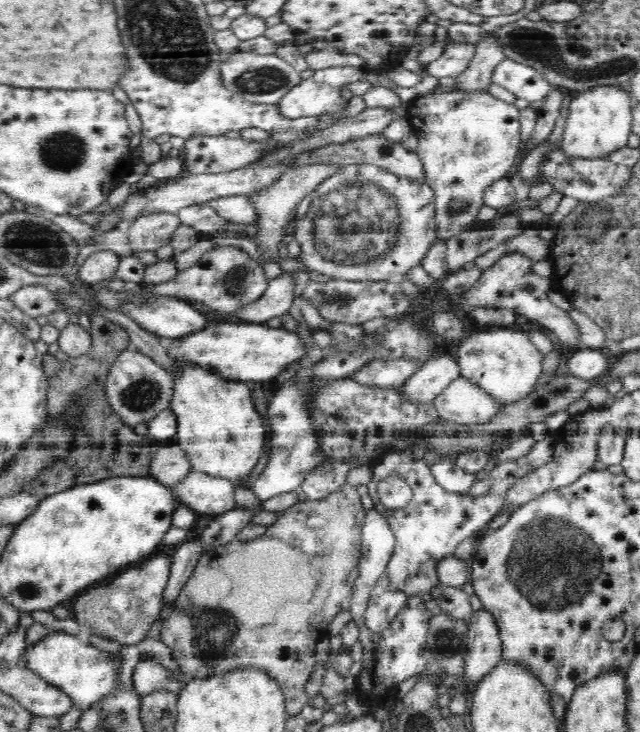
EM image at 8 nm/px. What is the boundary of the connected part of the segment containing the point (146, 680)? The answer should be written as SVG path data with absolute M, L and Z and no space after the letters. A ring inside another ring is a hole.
M143 657L139 664L134 668L133 686L140 695L150 694L151 692L168 689L170 692L178 693L188 682L188 677L179 669L176 680L169 676L169 672L154 660Z

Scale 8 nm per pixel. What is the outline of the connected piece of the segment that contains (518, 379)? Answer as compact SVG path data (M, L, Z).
M506 327L475 331L452 349L461 368L461 376L477 384L502 404L526 399L543 372L544 355L534 347L526 332Z

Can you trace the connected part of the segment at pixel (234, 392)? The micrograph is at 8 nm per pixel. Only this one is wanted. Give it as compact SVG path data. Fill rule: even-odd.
M175 359L177 373L171 373L173 380L173 396L170 402L171 413L177 420L177 433L174 441L186 453L192 471L200 471L210 476L239 479L244 481L258 464L259 455L264 450L268 435L268 427L252 402L252 392L245 382L230 380L218 376L207 368L194 363Z

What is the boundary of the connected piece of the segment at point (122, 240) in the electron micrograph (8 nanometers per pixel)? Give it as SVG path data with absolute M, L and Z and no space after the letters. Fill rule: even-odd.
M135 218L122 220L112 230L100 232L94 242L80 246L80 254L76 260L77 266L82 267L84 260L96 252L111 251L120 258L132 256L134 251L129 245L127 231L134 222Z

